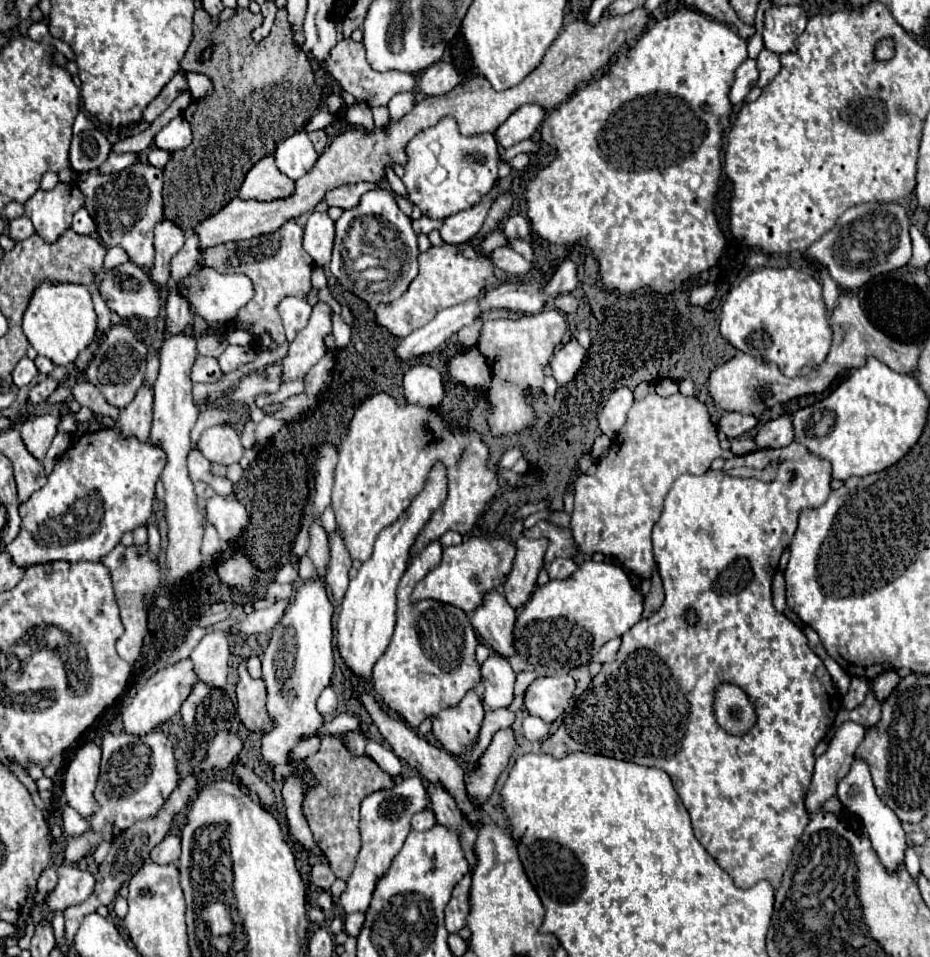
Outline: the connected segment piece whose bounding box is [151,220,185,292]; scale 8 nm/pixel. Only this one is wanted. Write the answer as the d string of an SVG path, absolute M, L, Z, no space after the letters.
M163 220L155 226L155 264L151 270L151 280L161 288L161 292L167 290L169 282L169 260L181 250L181 244L185 242L185 232L177 228L173 222Z

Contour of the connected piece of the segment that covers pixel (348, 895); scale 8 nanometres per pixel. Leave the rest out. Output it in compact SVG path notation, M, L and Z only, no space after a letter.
M421 776L403 778L393 788L373 792L361 802L361 842L363 842L363 846L361 846L361 852L357 858L357 866L355 866L351 878L347 880L347 890L341 894L341 906L347 914L367 910L375 882L385 874L391 860L401 850L407 834L411 832L413 814L425 810L427 804L429 804L429 792L427 792L427 784Z

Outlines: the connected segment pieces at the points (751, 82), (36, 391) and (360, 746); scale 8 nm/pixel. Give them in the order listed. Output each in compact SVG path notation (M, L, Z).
M747 58L737 70L735 70L735 82L731 88L731 102L733 104L741 104L745 100L745 96L749 94L749 90L755 86L759 78L759 70L757 70L757 60Z
M47 376L45 380L37 382L37 384L31 388L31 392L29 392L29 400L31 400L33 404L39 404L39 402L47 400L47 396L49 396L57 386L59 386L59 382Z
M347 732L345 734L347 738L349 738L349 744L347 744L347 748L349 748L349 752L353 752L353 754L363 754L363 750L365 750L365 736L361 734L361 732Z

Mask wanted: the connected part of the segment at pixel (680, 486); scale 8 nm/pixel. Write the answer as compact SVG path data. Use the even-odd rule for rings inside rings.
M793 440L789 446L785 448L767 448L767 450L755 450L749 452L745 456L735 456L725 460L725 470L721 472L713 472L707 470L701 476L691 476L691 474L683 474L679 476L671 490L665 496L665 504L663 504L663 512L661 518L657 520L655 528L653 528L653 552L655 552L655 562L659 568L659 574L663 578L663 586L665 586L665 602L663 606L647 620L637 622L625 636L623 636L623 644L617 652L615 662L611 664L603 664L601 672L593 678L591 688L587 688L583 692L583 696L575 702L573 710L569 714L565 714L563 724L559 726L559 730L549 736L547 740L543 740L541 744L541 752L547 752L555 758L561 758L565 752L587 752L587 754L603 754L603 756L613 756L619 760L627 760L627 762L635 762L635 764L643 764L643 766L653 766L653 768L661 768L663 772L667 772L673 780L673 786L683 802L683 806L689 810L691 814L691 822L693 822L693 830L695 830L695 838L701 842L701 846L717 860L717 864L733 878L733 882L737 884L737 888L751 888L753 884L767 880L771 882L771 886L777 890L781 886L781 876L793 856L793 848L797 844L797 840L801 838L803 828L809 822L807 810L805 810L805 796L813 778L813 750L819 744L821 738L825 738L827 730L831 728L837 712L841 710L841 696L837 694L837 688L829 676L829 672L825 670L823 662L815 656L815 652L809 648L807 644L807 636L801 632L799 626L795 626L787 616L777 614L777 610L773 608L773 598L771 598L771 578L777 572L779 566L779 558L783 554L783 550L791 544L795 530L797 530L797 520L799 514L805 508L819 508L829 492L831 492L831 468L827 460L821 460L819 456L813 456L813 452L809 452L807 448L801 448L801 444L797 444L797 440ZM779 458L781 464L777 468L777 476L773 482L761 482L759 478L733 478L727 476L725 470L733 468L733 466L751 466L751 468L765 468L771 460ZM687 608L695 608L699 614L699 624L695 626L685 626L683 614ZM649 650L653 654L659 656L661 664L649 664ZM673 680L679 686L679 692L673 692ZM719 682L733 682L739 684L751 698L751 702L755 704L757 710L757 724L743 736L731 736L725 730L721 730L713 718L713 692L715 686Z

